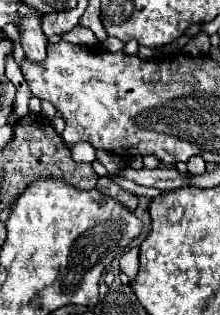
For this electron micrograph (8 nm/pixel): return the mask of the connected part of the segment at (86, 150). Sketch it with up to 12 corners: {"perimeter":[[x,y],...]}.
{"perimeter":[[78,142],[70,148],[76,162],[94,162],[96,150]]}

